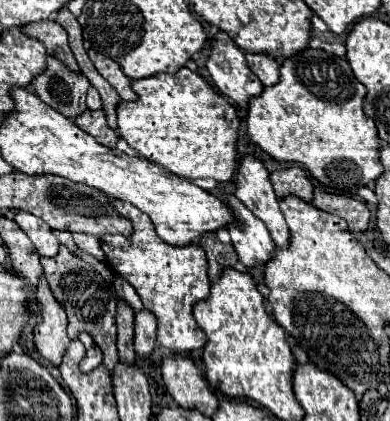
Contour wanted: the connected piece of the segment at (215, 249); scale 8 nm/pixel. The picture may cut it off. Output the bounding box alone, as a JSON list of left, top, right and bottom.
[201,237,237,281]

